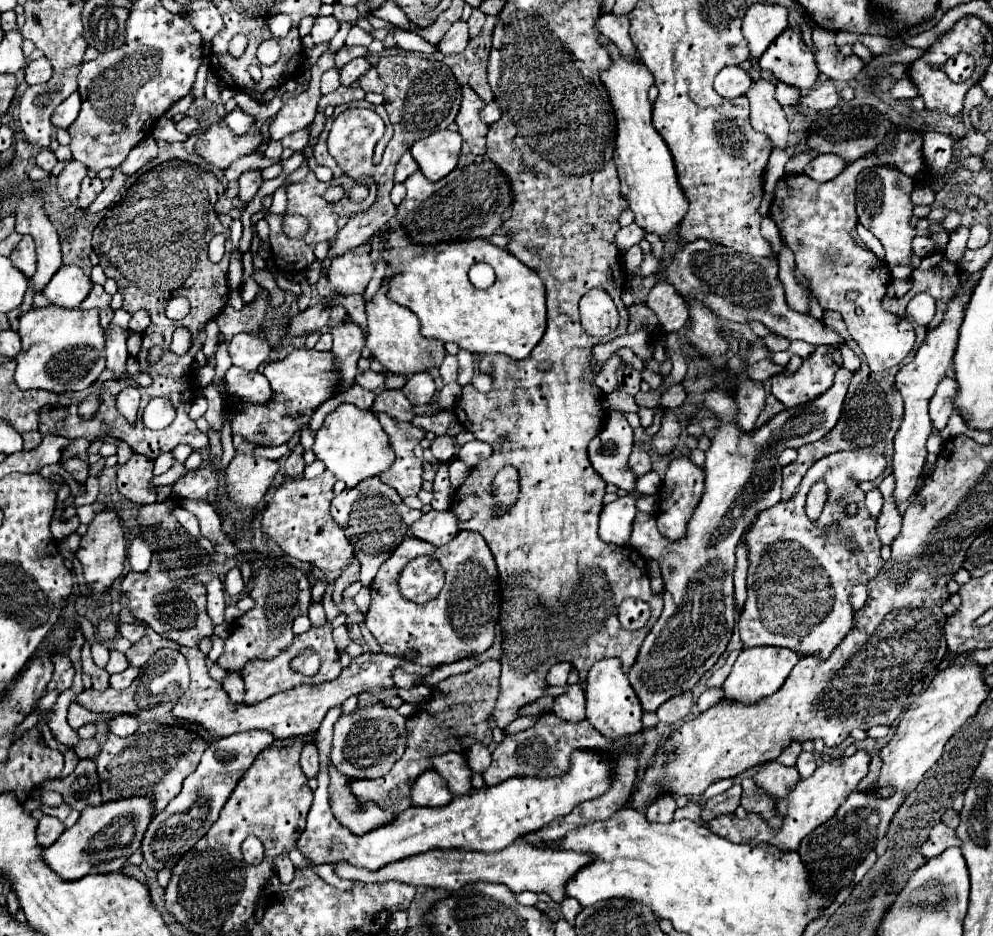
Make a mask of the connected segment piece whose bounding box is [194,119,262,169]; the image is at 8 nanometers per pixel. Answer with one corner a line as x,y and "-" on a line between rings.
220,119
198,137
194,149
212,167
226,169
238,157
254,153
260,147
260,143
262,135
256,125
252,125
250,131
244,135
234,135
226,121

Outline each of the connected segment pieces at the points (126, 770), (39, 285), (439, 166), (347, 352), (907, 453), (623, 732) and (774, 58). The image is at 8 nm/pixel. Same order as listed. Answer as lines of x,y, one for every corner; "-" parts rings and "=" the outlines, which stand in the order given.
144,723
128,739
120,739
114,733
108,733
106,743
96,759
102,801
132,797
132,795
154,795
156,811
160,813
182,789
182,781
198,767
202,751
206,751
208,741
196,731
182,725
164,725
164,723
=
28,193
20,205
16,215
16,233
20,235
32,235
36,243
36,255
38,255
38,267
28,285
34,293
42,293
46,283
54,277
54,273
62,267
62,255
60,255
60,241
54,225
44,215
42,199
36,193
=
438,131
426,139
420,139
412,145
410,153
416,159
420,171
430,181
444,179
450,171
456,169
460,157
462,137
454,131
=
346,315
346,319
338,325
332,327
332,337
334,337
334,347
332,353
336,355
336,365
342,373
342,387
348,389
350,385
354,385
354,377
358,373
358,359
360,359
360,351
366,345
364,339
364,331
358,323
352,321
352,317
=
964,281
964,285
956,291
952,301
948,303
944,321
926,335
916,357
896,373
896,389
904,397
904,419
902,419
902,425
894,437
896,449
894,449
894,459
892,459
894,461
894,477
896,477
896,491
894,491
896,503
910,499
910,495
916,489
918,475
922,473
922,467
926,463
926,439
932,433
932,423
928,417
928,401
932,399
938,381
946,375
946,369
952,363
954,347
958,341
958,329
964,319
964,307
970,301
974,285
976,285
976,281
=
602,659
594,663
586,681
586,715
588,721
598,729
604,737
620,739
642,731
642,705
638,695
628,683
628,677
622,671
618,659
=
786,29
758,59
764,71
770,71
778,81
798,89
812,89
818,81
818,67
814,53
802,41
802,33

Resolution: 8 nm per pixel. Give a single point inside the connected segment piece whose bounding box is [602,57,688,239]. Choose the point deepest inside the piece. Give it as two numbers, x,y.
648,180

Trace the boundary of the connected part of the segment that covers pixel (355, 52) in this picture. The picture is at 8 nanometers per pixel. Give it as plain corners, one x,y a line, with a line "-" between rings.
344,45
338,53
336,53
336,69
342,69
348,61
356,59
356,57
366,57
368,49
366,47
348,47

